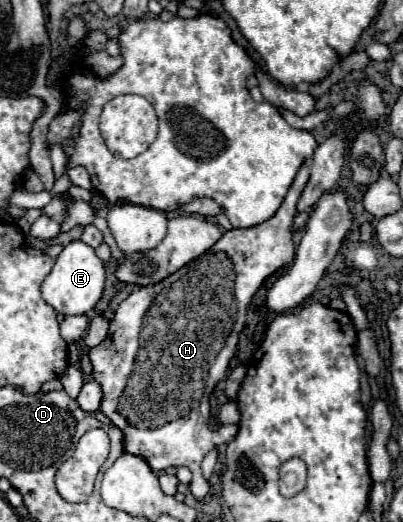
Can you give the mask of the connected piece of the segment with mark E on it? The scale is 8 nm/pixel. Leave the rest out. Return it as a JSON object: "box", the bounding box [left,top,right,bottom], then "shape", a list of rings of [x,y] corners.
{"box":[41,240,105,316],"shape":[[[75,240],[63,248],[63,252],[57,256],[53,270],[47,274],[47,278],[41,284],[41,296],[43,300],[53,306],[55,312],[63,316],[77,316],[87,314],[95,308],[103,294],[105,286],[105,266],[103,260],[97,258],[95,250],[91,246],[85,246],[85,242]]]}

